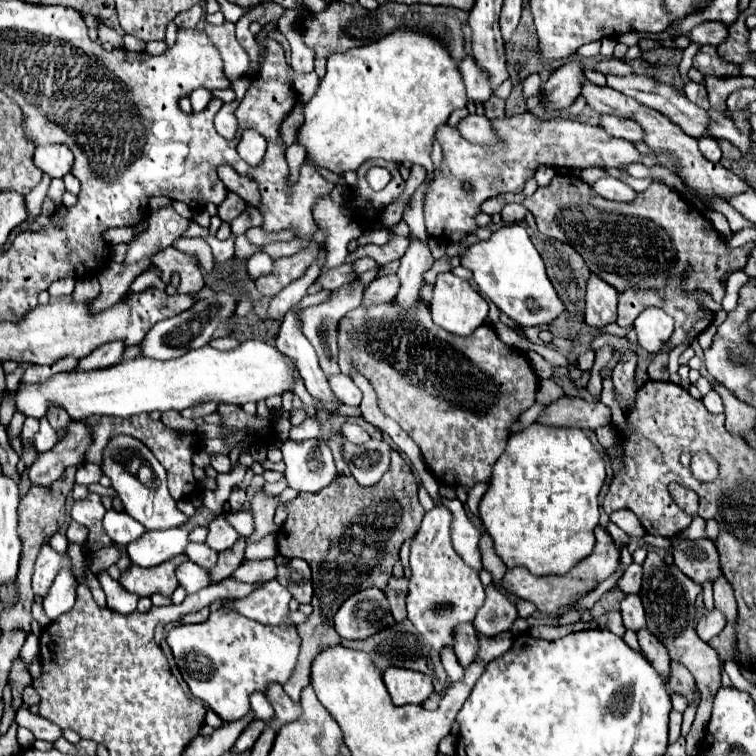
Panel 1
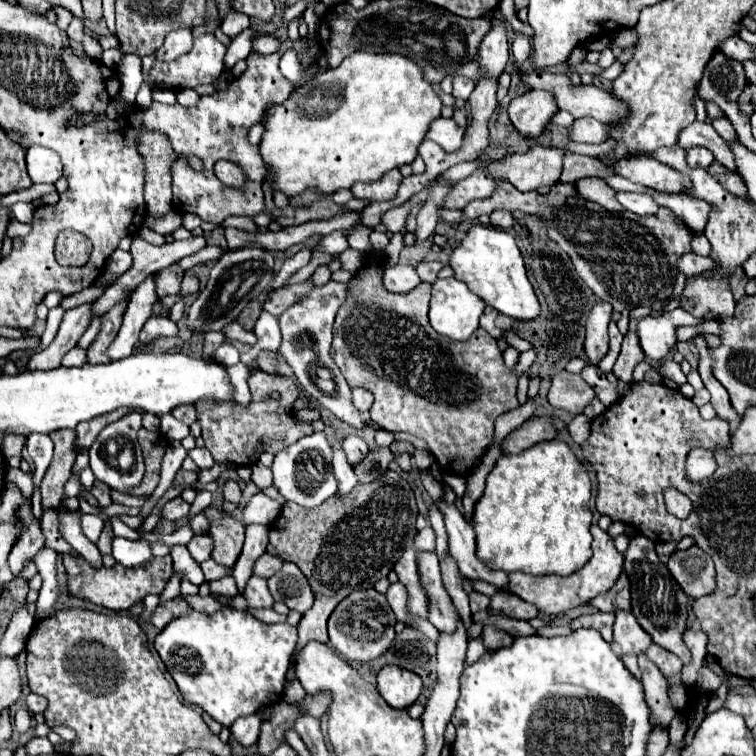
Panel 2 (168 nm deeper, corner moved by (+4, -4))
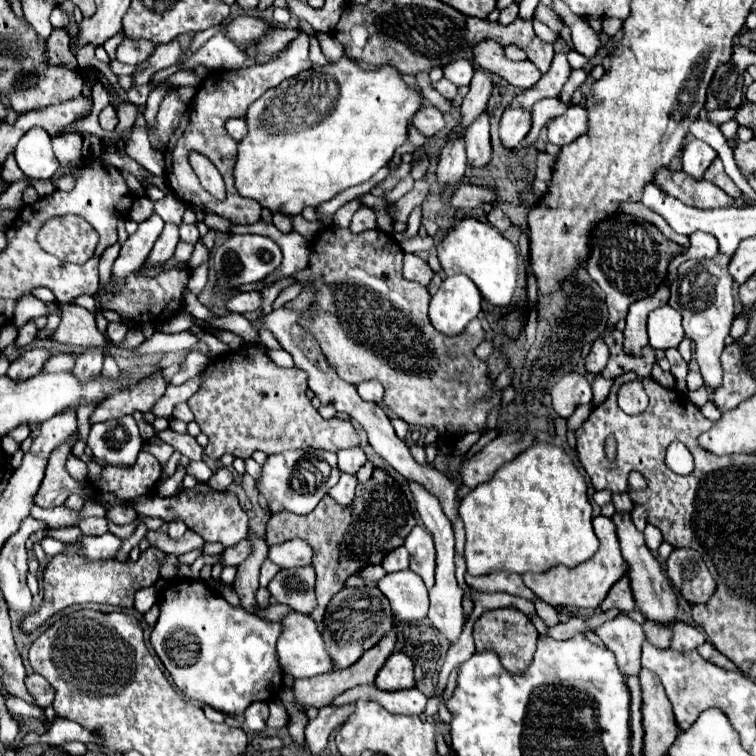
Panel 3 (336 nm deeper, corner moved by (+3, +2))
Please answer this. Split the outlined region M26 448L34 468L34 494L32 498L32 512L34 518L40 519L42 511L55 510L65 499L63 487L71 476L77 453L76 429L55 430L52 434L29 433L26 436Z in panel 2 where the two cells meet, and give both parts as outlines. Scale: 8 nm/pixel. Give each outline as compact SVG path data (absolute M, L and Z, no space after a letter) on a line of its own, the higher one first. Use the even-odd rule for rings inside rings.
M76 429L55 430L49 434L54 454L40 483L41 508L55 510L65 499L63 487L71 476L77 453Z
M29 433L29 435L26 436L25 446L31 461L35 464L33 478L35 490L32 498L32 512L34 518L40 519L40 515L42 515L40 483L45 471L52 462L54 445L49 435Z

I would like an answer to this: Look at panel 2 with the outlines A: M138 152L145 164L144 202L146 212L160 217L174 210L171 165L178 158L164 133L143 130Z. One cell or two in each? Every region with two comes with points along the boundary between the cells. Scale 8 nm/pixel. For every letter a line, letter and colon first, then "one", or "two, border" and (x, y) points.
A: one

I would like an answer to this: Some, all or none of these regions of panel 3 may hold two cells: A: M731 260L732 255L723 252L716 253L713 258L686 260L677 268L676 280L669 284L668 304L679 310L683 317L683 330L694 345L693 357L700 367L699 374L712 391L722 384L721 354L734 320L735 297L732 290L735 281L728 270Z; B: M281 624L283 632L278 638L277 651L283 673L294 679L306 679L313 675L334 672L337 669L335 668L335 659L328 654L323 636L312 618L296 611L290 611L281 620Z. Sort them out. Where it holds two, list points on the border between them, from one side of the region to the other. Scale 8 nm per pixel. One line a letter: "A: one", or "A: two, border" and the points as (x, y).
A: one
B: one

